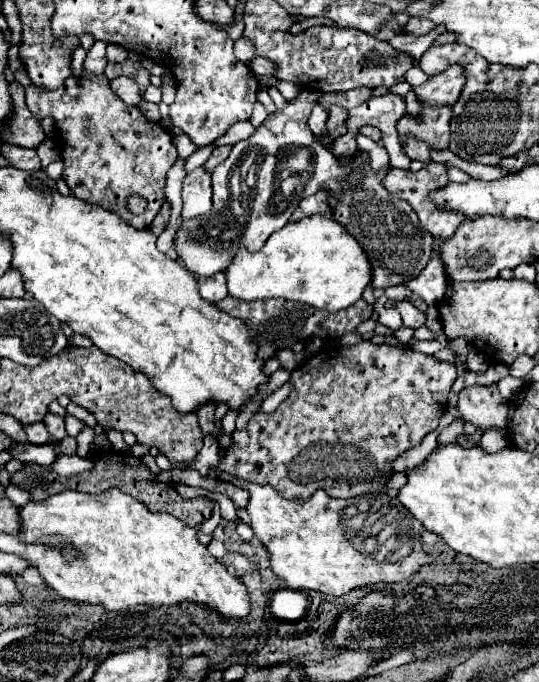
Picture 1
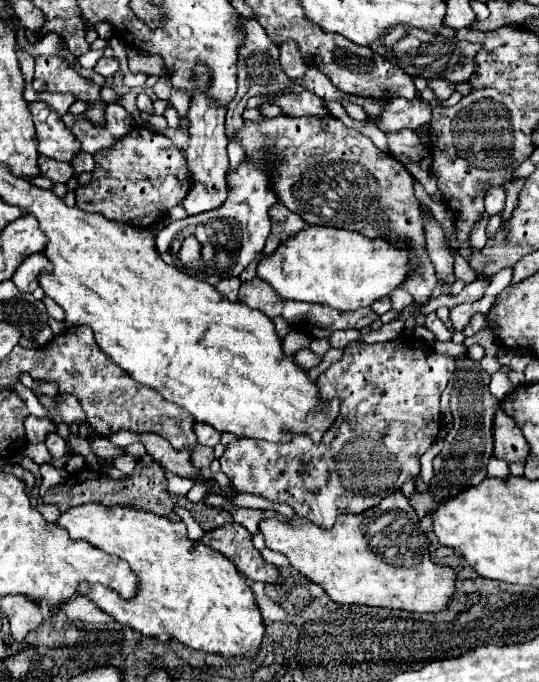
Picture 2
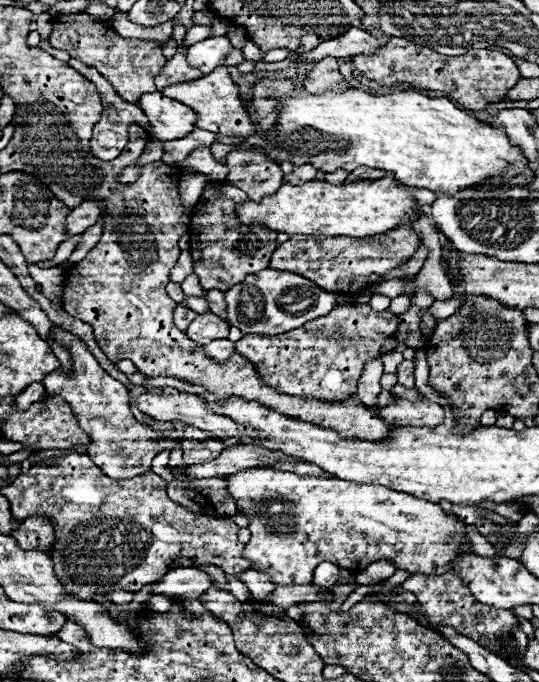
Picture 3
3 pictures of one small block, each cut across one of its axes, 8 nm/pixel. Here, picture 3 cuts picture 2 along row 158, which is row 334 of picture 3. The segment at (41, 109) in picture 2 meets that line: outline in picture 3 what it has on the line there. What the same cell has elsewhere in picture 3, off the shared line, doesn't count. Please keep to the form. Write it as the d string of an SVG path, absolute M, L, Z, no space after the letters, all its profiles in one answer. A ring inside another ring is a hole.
M54 328L54 340L68 346L72 360L74 360L74 368L72 374L66 376L60 368L50 372L42 384L46 388L46 394L50 396L62 396L64 400L70 402L72 412L76 414L80 428L84 432L88 432L90 436L90 444L88 444L88 456L92 458L92 462L102 468L102 472L110 478L118 478L118 468L132 468L132 466L140 466L140 468L150 468L150 462L156 454L168 450L172 452L176 448L176 442L180 440L180 432L170 432L170 434L162 434L152 430L150 426L144 426L142 422L138 422L132 416L132 410L128 408L130 402L130 394L124 388L124 384L120 384L118 380L114 380L112 376L108 376L100 364L96 362L96 358L86 350L86 346L72 336L70 332L62 330L62 328Z

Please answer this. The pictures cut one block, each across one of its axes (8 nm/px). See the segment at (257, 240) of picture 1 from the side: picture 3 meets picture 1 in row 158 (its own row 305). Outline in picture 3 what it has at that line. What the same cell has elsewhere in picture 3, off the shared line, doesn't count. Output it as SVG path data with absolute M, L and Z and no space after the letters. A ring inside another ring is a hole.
M266 268L258 274L246 276L244 282L228 288L224 292L226 302L226 322L234 328L240 328L244 334L248 332L264 332L264 334L280 334L290 332L292 328L300 328L300 324L314 320L316 316L328 314L338 306L336 292L326 292L314 282L282 270Z

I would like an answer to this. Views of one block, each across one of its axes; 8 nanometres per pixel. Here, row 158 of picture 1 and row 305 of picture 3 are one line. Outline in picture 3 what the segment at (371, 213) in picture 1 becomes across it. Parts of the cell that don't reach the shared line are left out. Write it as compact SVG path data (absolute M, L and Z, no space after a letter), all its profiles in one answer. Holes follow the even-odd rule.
M342 304L330 314L278 336L246 334L236 342L236 352L246 356L260 378L282 394L318 400L346 400L356 392L366 360L382 354L388 338L396 336L400 318L388 310L374 312L368 304Z

